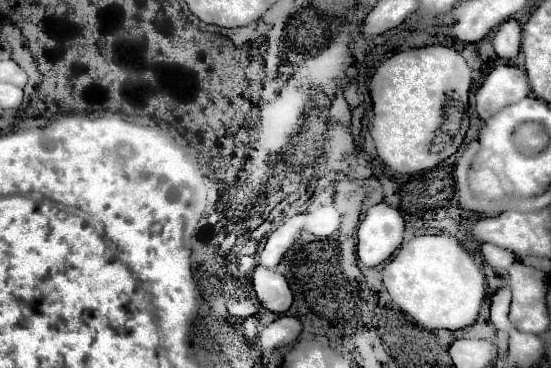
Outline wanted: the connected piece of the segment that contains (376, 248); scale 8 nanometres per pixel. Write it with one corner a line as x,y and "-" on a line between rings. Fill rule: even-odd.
379,203
369,207
359,225
357,255
361,265
377,267
385,263
403,241
405,219
399,209

